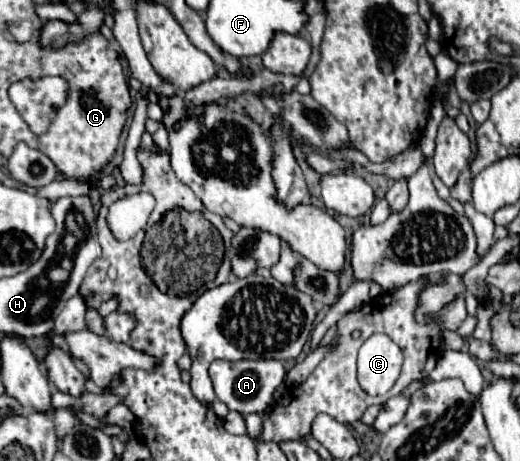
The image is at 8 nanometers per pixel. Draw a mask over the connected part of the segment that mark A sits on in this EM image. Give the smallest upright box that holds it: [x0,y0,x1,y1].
[210,359,286,415]

